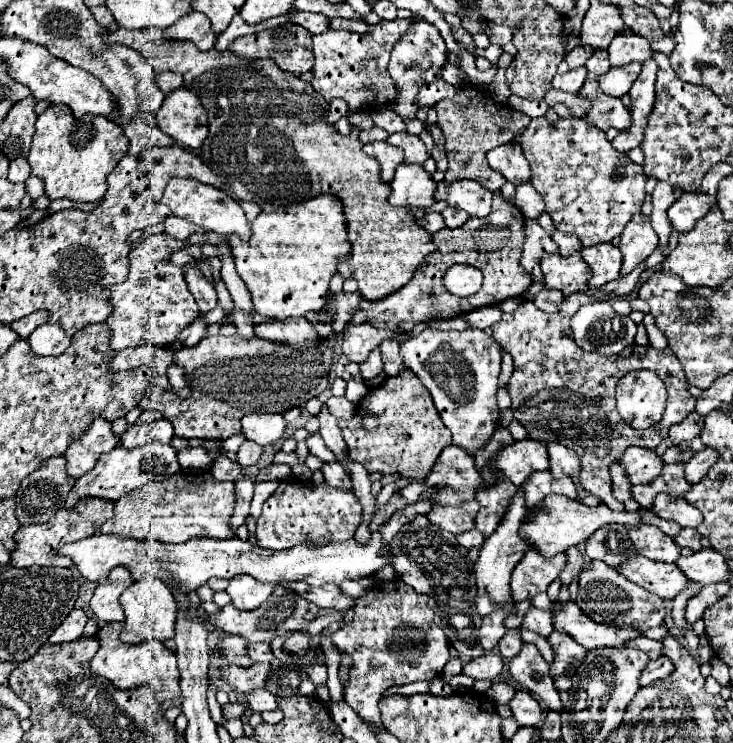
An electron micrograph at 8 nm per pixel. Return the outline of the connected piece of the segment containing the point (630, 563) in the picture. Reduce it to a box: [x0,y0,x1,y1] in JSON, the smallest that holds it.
[618,555,692,601]

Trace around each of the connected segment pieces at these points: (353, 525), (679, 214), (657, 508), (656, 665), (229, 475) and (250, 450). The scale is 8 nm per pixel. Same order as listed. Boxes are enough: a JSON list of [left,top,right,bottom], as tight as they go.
[[256,477,362,549],[668,193,716,233],[652,495,702,527],[640,659,674,685],[212,453,242,481],[238,441,262,467]]

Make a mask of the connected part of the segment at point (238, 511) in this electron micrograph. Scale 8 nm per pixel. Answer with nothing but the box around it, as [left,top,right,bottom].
[230,479,254,531]

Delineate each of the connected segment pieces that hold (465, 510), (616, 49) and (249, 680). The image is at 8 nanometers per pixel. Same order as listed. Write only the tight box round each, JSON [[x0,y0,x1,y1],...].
[[428,499,478,535],[608,35,652,67],[220,663,272,693]]

